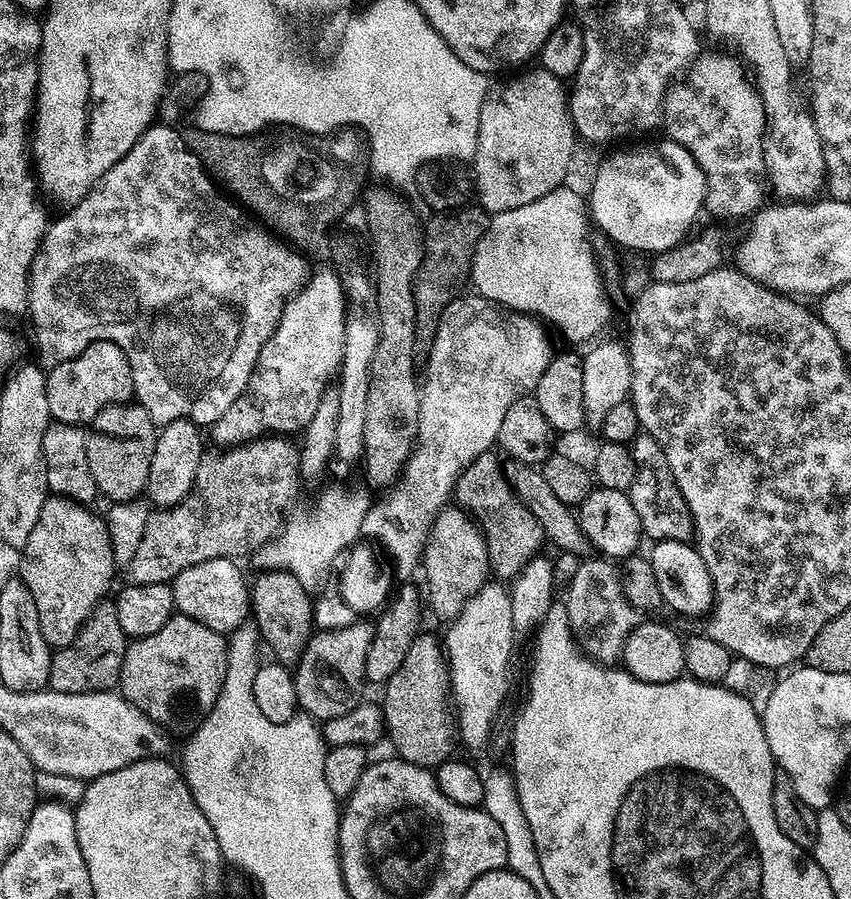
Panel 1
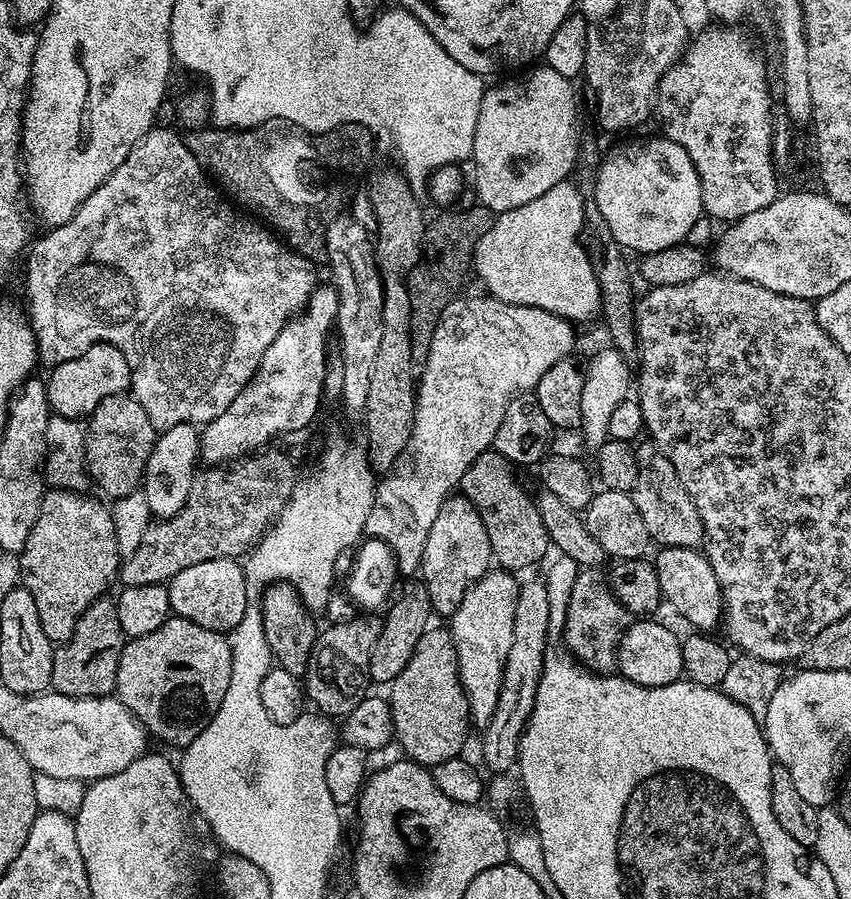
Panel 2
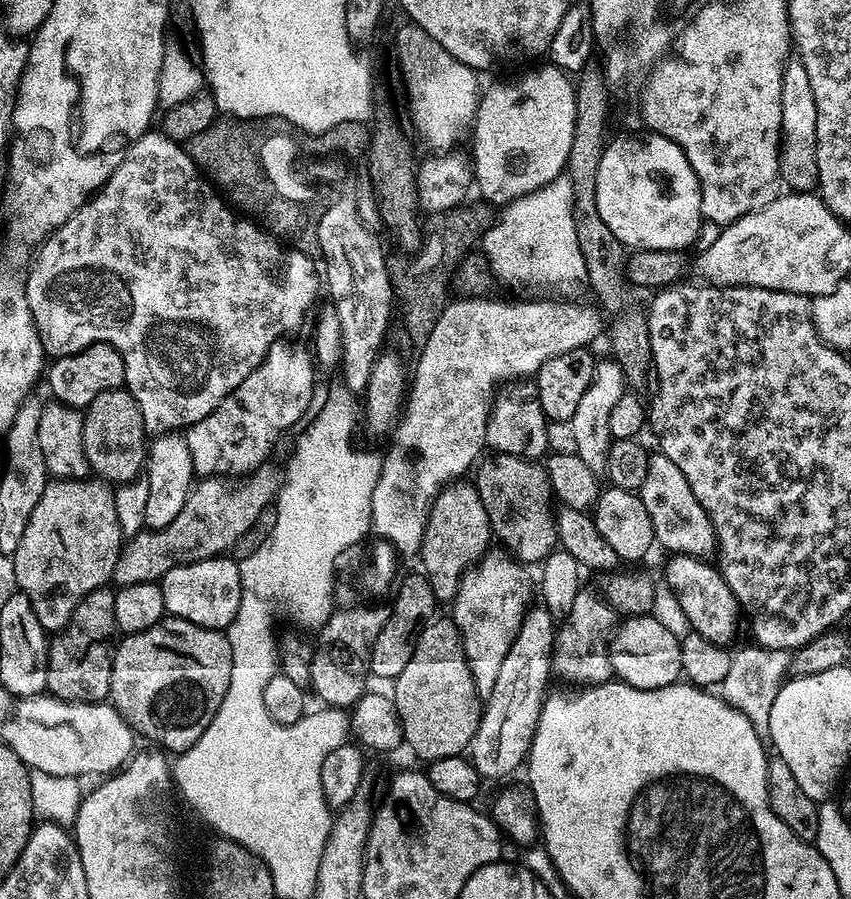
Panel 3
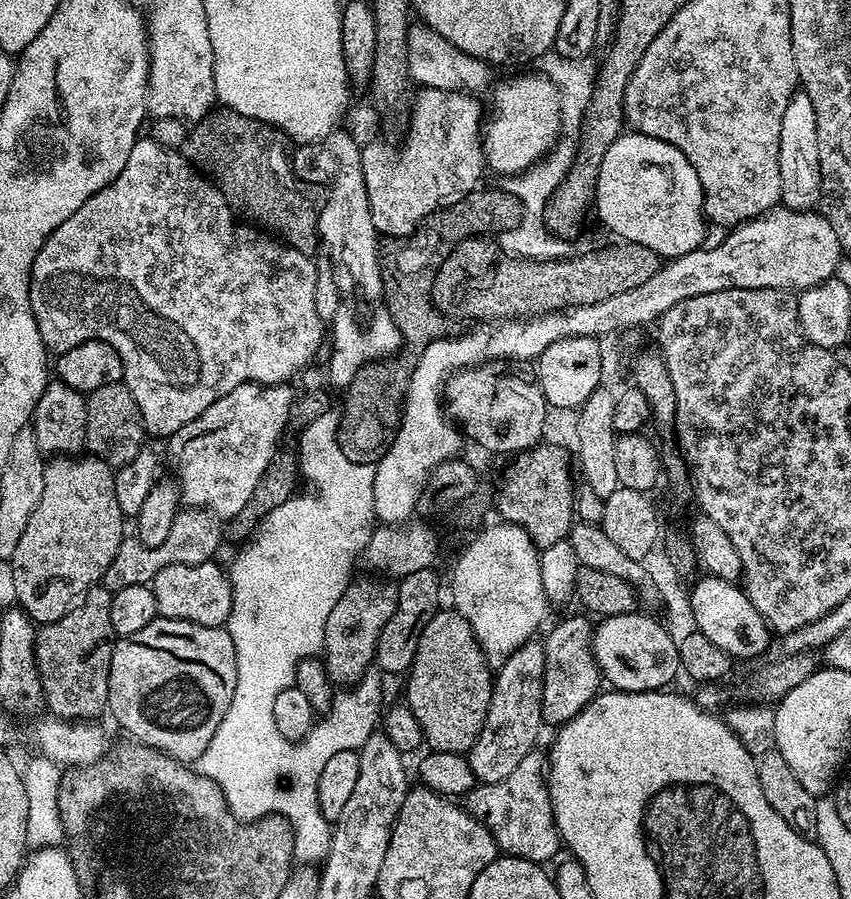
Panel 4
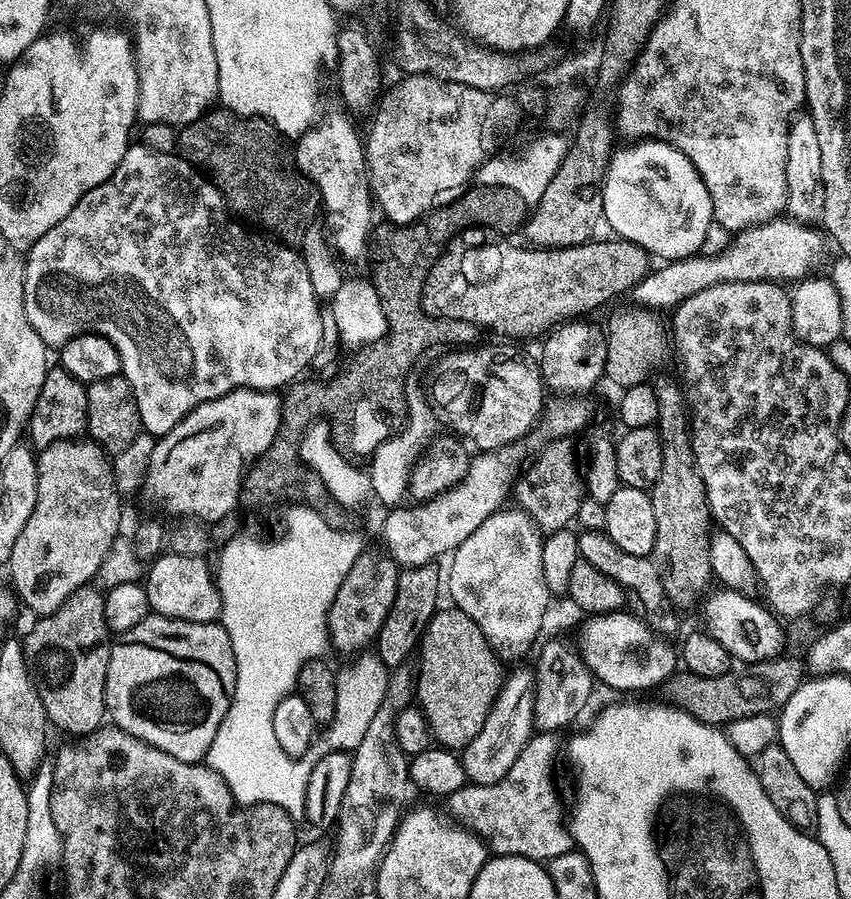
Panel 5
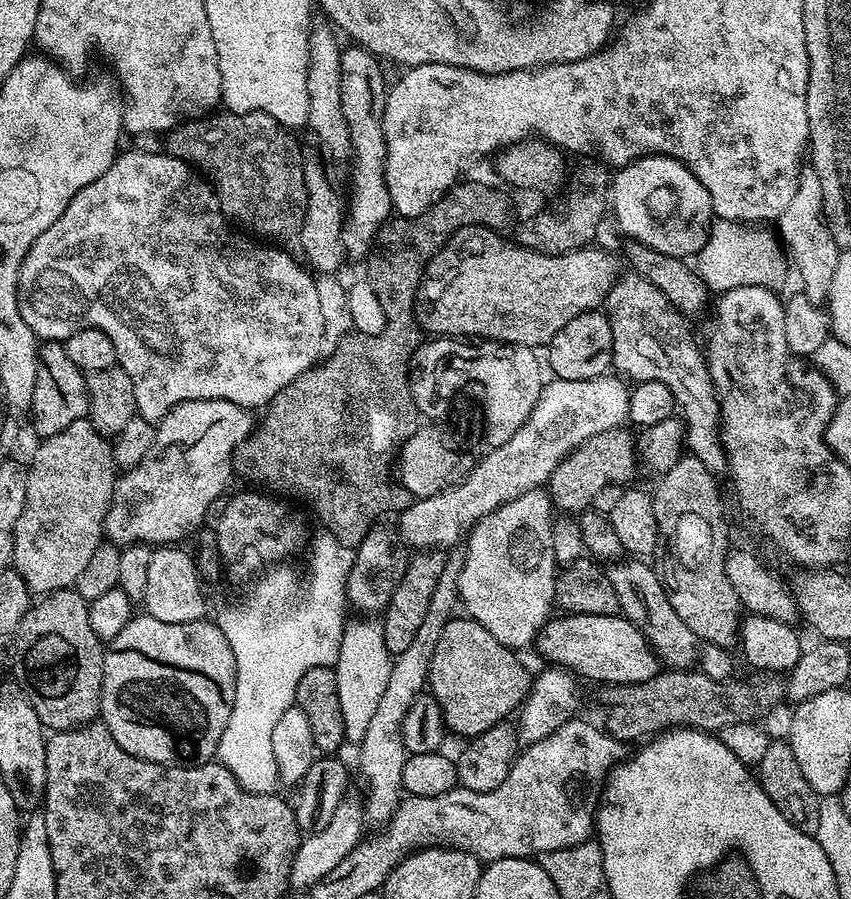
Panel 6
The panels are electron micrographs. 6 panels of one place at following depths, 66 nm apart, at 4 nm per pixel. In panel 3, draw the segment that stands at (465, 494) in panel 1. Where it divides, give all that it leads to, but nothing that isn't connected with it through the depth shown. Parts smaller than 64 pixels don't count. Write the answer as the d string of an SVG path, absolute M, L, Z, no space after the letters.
M496 454L475 469L475 495L486 506L490 526L497 541L502 540L516 548L515 555L525 565L539 565L558 548L555 515L548 513L550 483L543 463L524 460L520 456Z

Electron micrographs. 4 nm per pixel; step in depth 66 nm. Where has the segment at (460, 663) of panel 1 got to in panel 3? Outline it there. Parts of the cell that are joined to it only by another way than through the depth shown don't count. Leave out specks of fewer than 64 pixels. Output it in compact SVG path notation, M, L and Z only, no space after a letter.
M495 550L481 556L478 563L460 579L460 589L450 604L450 616L460 628L473 680L484 694L494 690L494 681L498 679L498 669L506 658L506 650L510 650L524 621L524 613L530 607L525 565L519 559L509 556L503 556Z

